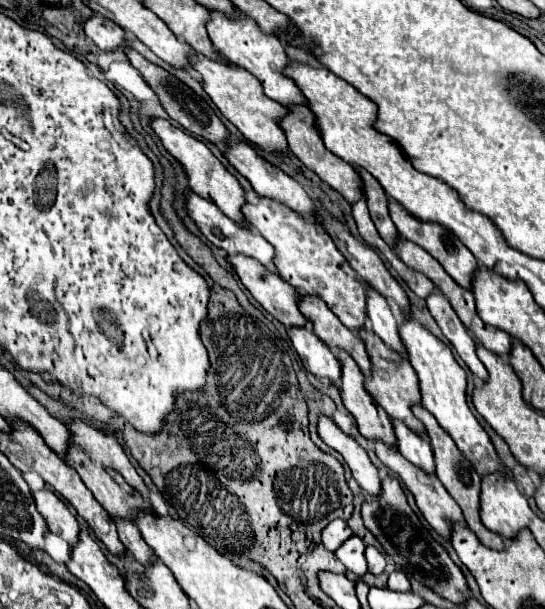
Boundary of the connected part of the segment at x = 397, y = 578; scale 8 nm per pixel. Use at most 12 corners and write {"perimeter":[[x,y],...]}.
{"perimeter":[[401,570],[389,574],[389,590],[409,592],[409,580]]}

